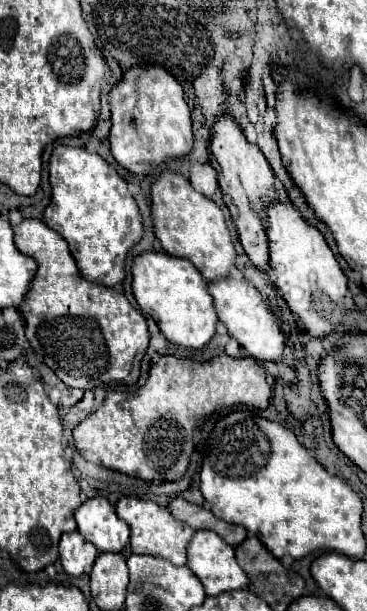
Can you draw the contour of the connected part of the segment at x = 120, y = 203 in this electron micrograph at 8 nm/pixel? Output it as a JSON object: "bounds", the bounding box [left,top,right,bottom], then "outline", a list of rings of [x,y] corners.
{"bounds":[44,146,142,286],"outline":[[[56,146],[50,156],[50,186],[52,200],[44,210],[44,222],[56,230],[70,248],[70,254],[80,270],[80,274],[102,286],[116,286],[124,280],[124,260],[128,250],[142,238],[142,218],[134,198],[126,188],[126,180],[98,154],[88,152],[86,148],[74,146]]]}

